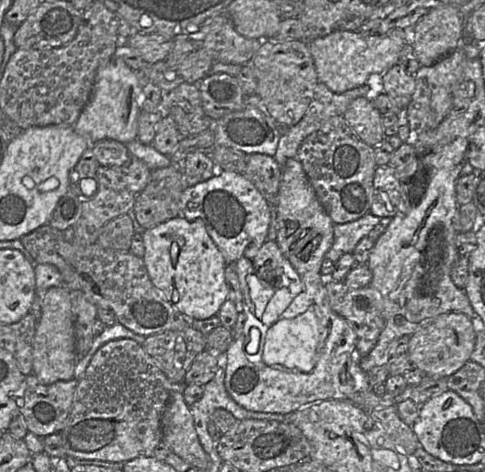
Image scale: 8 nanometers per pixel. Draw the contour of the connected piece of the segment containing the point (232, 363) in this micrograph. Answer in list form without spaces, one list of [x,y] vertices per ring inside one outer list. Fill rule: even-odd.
[[[295,157],[289,158],[282,168],[276,210],[276,242],[299,274],[304,291],[292,300],[280,319],[270,327],[250,311],[242,333],[234,336],[225,352],[225,387],[229,395],[248,410],[284,415],[316,401],[352,401],[356,385],[351,364],[357,349],[357,335],[351,324],[331,309],[326,279],[321,274],[322,262],[333,242],[334,223]],[[252,327],[261,332],[260,348],[254,354],[245,350]]]

